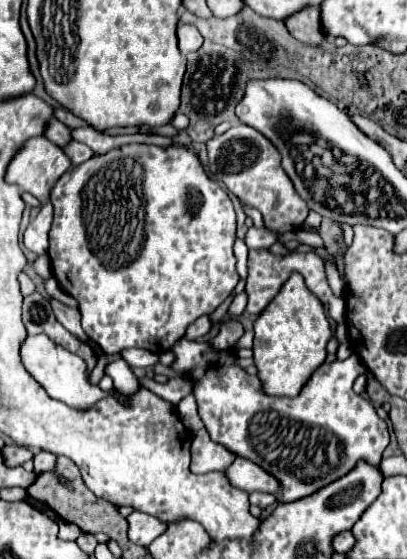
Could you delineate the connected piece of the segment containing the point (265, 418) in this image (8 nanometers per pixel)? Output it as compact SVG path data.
M181 339L171 349L175 353L173 369L181 371L183 375L189 375L193 379L193 395L199 405L199 417L205 423L205 429L209 431L211 439L225 449L233 451L239 457L245 457L259 467L263 467L267 473L275 475L279 479L279 501L291 503L295 499L303 499L327 483L333 483L335 479L341 479L359 463L361 459L379 465L383 449L389 443L389 431L383 419L375 413L373 405L365 401L361 395L355 395L353 381L357 375L365 373L365 365L359 359L359 355L351 353L345 361L333 361L323 363L307 381L307 387L297 397L269 397L263 395L261 383L257 377L247 375L241 367L235 367L235 355L233 353L215 353L209 343L197 343L189 339Z

